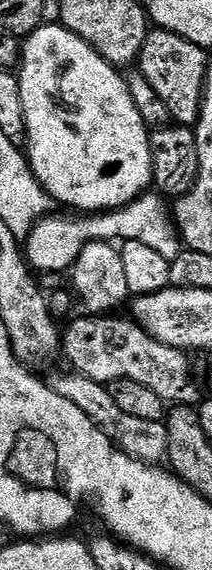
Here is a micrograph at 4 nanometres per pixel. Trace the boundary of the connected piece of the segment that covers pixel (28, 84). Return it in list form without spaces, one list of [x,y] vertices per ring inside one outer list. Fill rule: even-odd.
[[[59,25],[54,29],[40,29],[34,35],[22,40],[21,62],[18,64],[17,74],[21,85],[21,101],[23,102],[25,125],[27,126],[27,138],[25,140],[27,161],[31,165],[31,172],[35,174],[37,181],[56,204],[64,203],[67,207],[76,207],[79,210],[76,212],[79,213],[114,211],[117,207],[123,207],[125,204],[133,202],[152,186],[149,128],[143,123],[141,113],[138,112],[137,105],[134,104],[133,97],[127,90],[126,78],[109,61],[105,61],[101,55],[98,55],[94,47],[90,47],[84,39],[77,37],[77,33],[73,33],[65,26]]]

